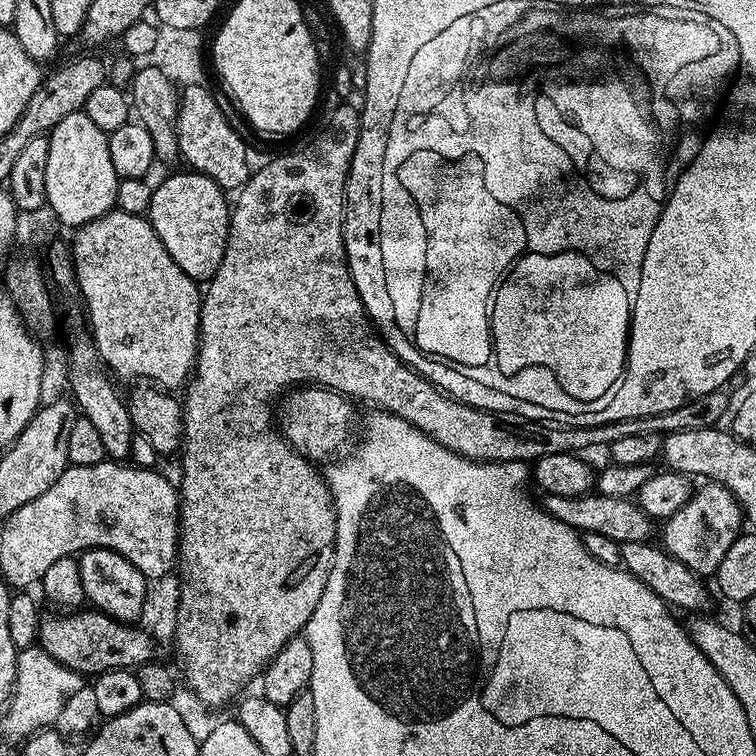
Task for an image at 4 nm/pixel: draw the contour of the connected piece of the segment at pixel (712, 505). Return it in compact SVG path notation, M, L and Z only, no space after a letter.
M715 482L701 484L704 485L693 491L682 510L678 510L669 520L663 521L662 547L700 577L712 578L715 577L722 558L726 558L726 550L730 550L730 546L736 541L741 531L740 523L743 525L746 517L729 488Z

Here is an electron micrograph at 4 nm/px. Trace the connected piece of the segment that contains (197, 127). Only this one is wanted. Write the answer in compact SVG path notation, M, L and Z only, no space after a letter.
M188 85L183 87L179 97L178 118L176 119L177 147L179 153L189 163L193 171L201 172L211 178L220 188L226 192L237 191L244 187L252 173L252 165L248 158L248 148L237 132L230 126L229 120L218 106L215 98L203 85Z

